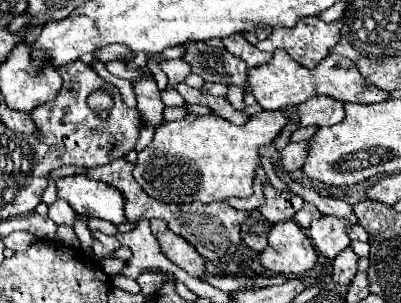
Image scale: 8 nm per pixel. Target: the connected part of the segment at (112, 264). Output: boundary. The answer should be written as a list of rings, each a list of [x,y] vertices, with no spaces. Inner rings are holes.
[[[106,259],[102,262],[102,270],[108,275],[117,275],[124,268],[126,262],[119,259]]]

